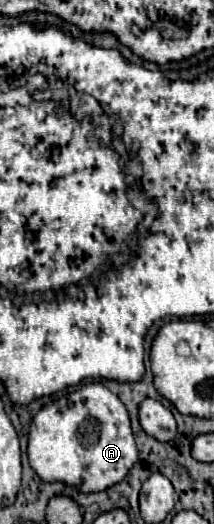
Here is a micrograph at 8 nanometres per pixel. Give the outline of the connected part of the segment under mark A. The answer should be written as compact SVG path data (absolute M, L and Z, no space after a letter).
M86 383L78 391L46 403L30 423L28 459L30 467L40 475L42 481L62 481L66 485L78 487L84 493L102 491L114 483L120 483L138 459L138 449L124 403L102 383Z

